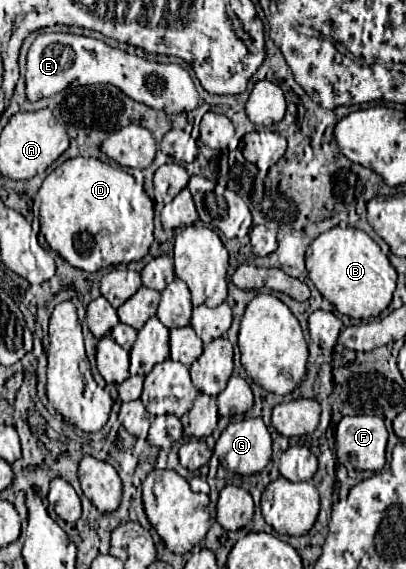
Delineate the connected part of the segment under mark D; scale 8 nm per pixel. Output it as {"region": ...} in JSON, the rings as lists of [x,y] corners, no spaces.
{"region":[[[74,157],[46,175],[36,197],[40,199],[40,231],[52,251],[82,271],[140,261],[154,241],[152,199],[126,171],[100,159]]]}

